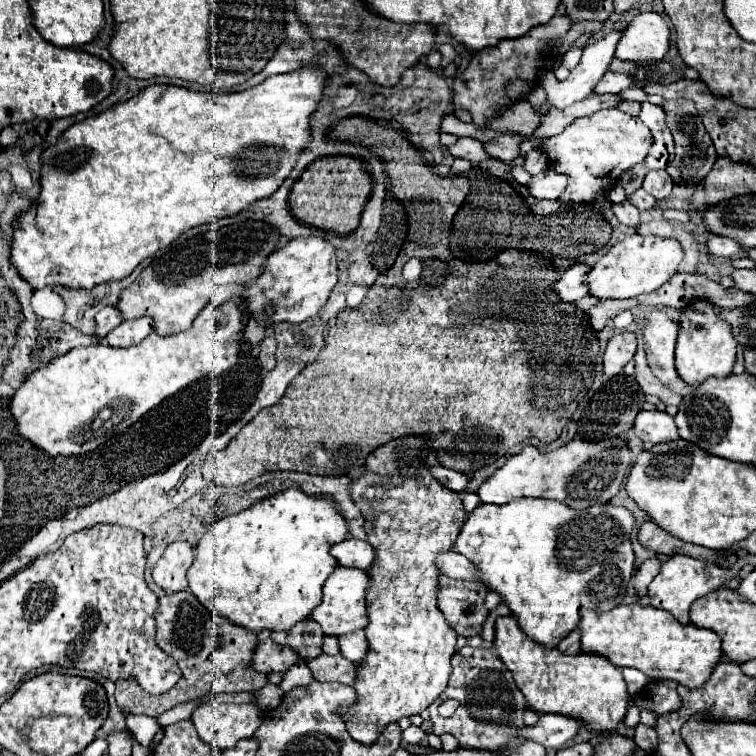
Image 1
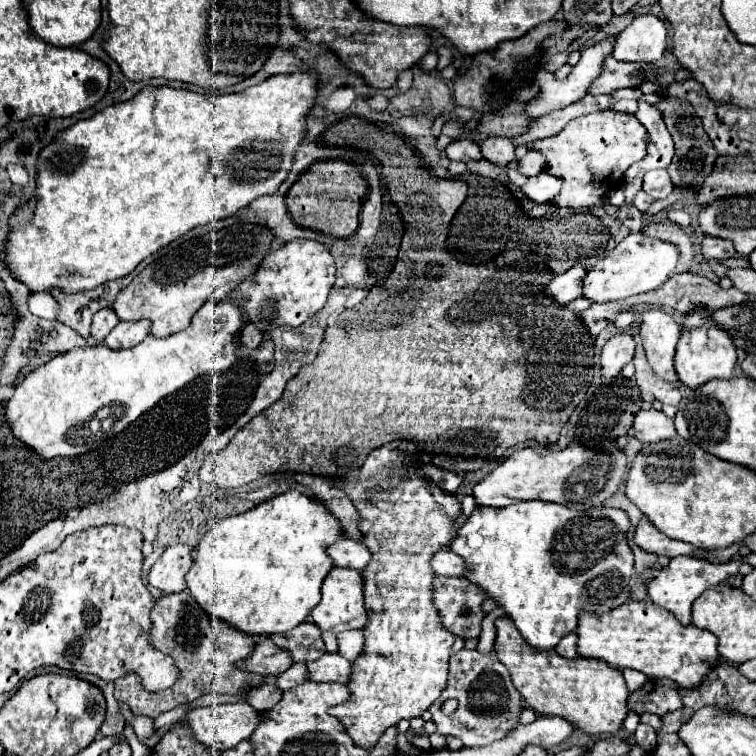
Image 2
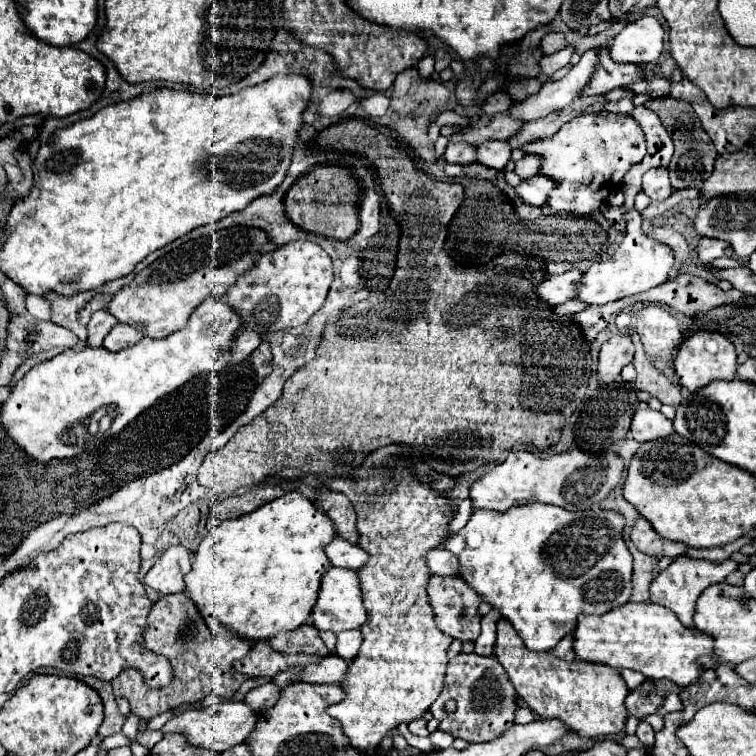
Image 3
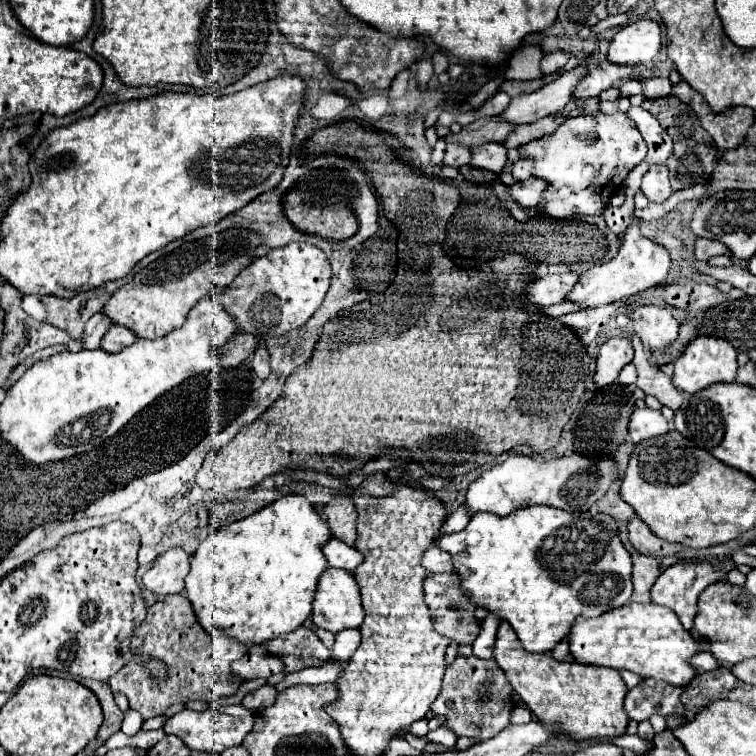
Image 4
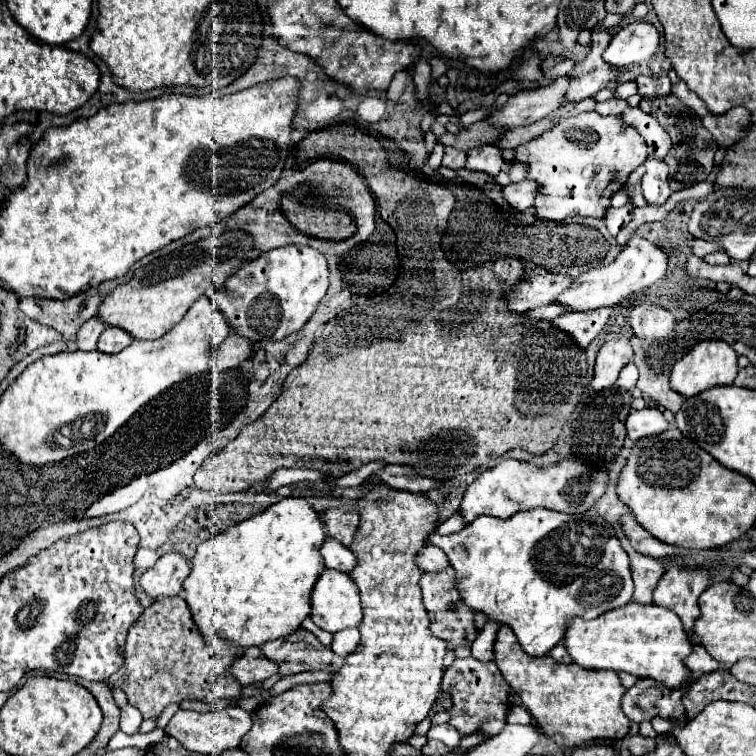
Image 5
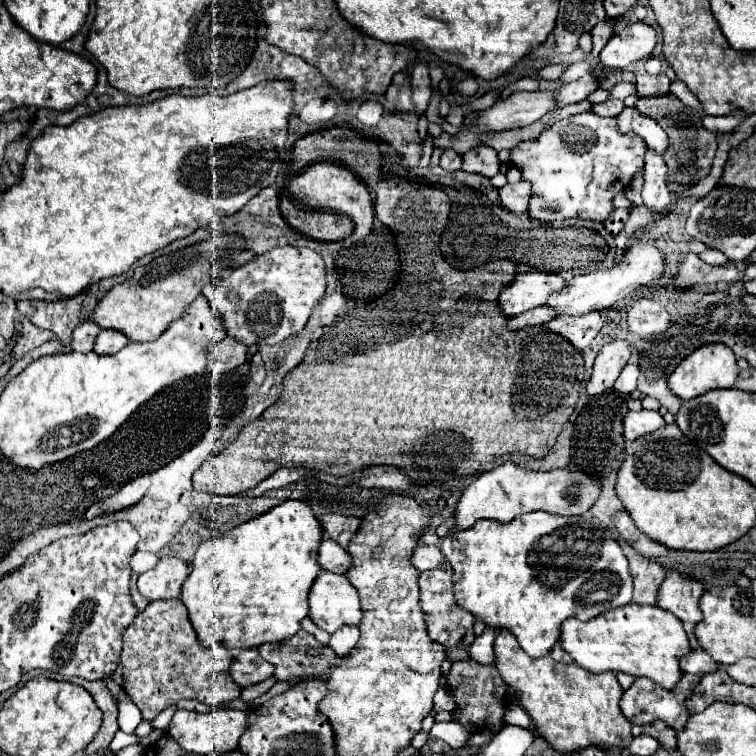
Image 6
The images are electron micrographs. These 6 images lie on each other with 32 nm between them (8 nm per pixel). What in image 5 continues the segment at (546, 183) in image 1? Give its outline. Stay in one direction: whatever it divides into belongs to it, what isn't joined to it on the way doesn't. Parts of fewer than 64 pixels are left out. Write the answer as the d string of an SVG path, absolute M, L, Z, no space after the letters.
M522 180L518 184L508 184L502 188L502 196L516 212L524 212L534 202L534 182Z

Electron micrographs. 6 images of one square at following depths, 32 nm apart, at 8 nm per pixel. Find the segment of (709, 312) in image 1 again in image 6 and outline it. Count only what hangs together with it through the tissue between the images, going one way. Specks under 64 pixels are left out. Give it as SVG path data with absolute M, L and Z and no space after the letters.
M722 344L702 346L702 348L694 350L694 354L684 358L676 366L676 370L668 376L668 388L680 400L692 400L692 398L702 396L702 394L716 390L716 388L734 388L736 376L738 376L736 358L734 358L734 352L728 346L722 346Z

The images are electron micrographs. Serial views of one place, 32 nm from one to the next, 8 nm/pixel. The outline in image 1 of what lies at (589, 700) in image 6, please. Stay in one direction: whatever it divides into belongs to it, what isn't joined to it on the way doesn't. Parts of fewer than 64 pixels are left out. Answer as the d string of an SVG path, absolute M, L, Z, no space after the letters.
M510 616L496 620L494 648L496 648L496 656L512 672L518 690L524 694L524 698L526 698L526 702L532 710L536 710L540 714L562 714L562 716L574 718L574 720L582 722L586 730L598 732L598 734L616 732L616 726L624 720L630 694L626 692L626 682L622 678L620 668L606 662L606 658L598 658L598 656L592 656L592 654L568 656L568 654L562 654L556 648L554 650L542 650L542 646L534 646L534 642L526 642L522 630L518 630L518 624Z

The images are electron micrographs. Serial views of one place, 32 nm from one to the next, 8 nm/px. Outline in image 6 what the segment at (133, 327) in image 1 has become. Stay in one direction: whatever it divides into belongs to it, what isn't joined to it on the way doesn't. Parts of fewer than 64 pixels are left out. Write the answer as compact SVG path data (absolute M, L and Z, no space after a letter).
M102 330L94 340L94 352L96 354L116 354L128 344L128 338L124 334L118 334L116 330Z

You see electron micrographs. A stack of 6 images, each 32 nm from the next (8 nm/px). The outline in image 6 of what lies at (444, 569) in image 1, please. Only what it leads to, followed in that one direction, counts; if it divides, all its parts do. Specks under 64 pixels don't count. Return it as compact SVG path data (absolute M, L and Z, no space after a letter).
M418 544L414 548L414 554L410 556L410 562L416 570L434 570L434 566L438 566L438 562L442 562L442 554L436 546L426 546L426 544Z

